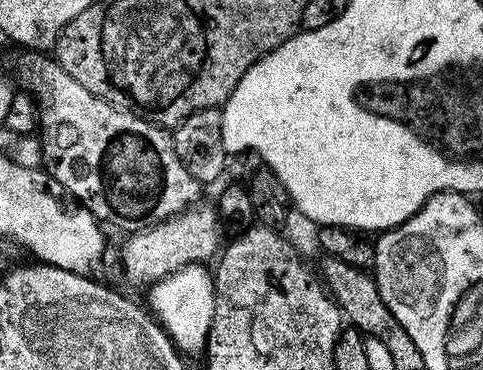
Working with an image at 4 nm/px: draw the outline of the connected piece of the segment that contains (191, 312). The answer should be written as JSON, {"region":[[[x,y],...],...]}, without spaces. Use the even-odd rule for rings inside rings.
{"region":[[[203,263],[186,265],[177,272],[154,282],[149,289],[151,290],[150,312],[163,326],[164,332],[171,338],[175,347],[184,354],[202,354],[207,347],[207,336],[211,330],[215,306],[215,279],[212,270],[207,268],[208,266]]]}

